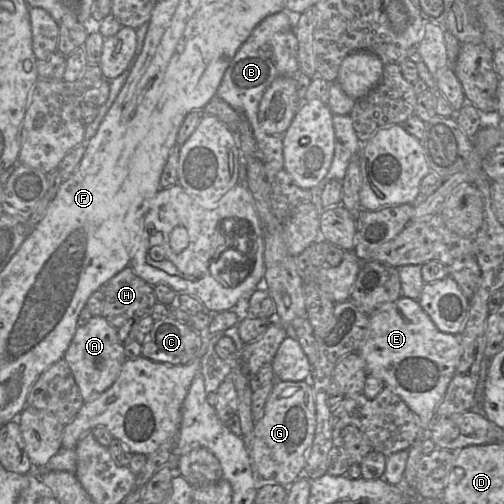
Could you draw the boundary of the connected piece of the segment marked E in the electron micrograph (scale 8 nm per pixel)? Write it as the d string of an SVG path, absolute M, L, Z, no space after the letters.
M401 296L396 301L380 305L369 315L368 335L357 352L366 363L367 375L380 379L385 386L389 387L408 405L420 420L421 432L408 449L409 456L402 481L404 488L412 488L414 490L414 479L417 473L418 462L423 455L423 439L428 437L429 427L436 416L436 408L443 400L463 354L459 336L441 332L421 308L417 300Z

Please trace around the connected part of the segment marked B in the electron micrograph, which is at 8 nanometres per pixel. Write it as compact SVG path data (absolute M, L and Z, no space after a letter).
M284 10L262 20L234 56L216 94L249 121L258 154L273 169L284 168L282 135L269 135L262 129L258 120L259 103L275 78L295 77L300 71L298 52L293 51L288 44L288 33L293 30L293 19L296 16Z

